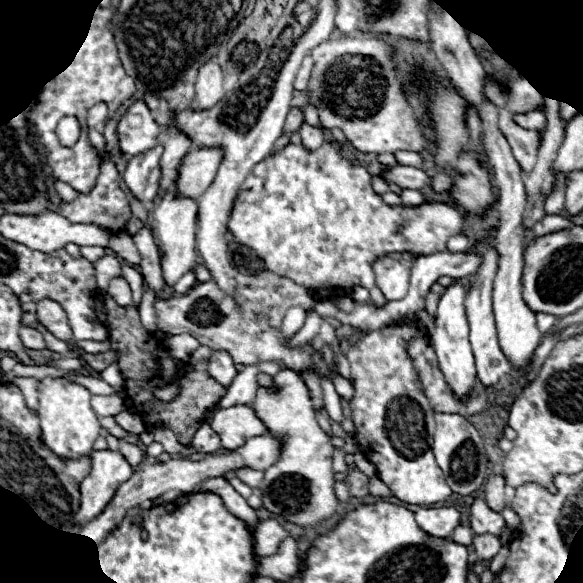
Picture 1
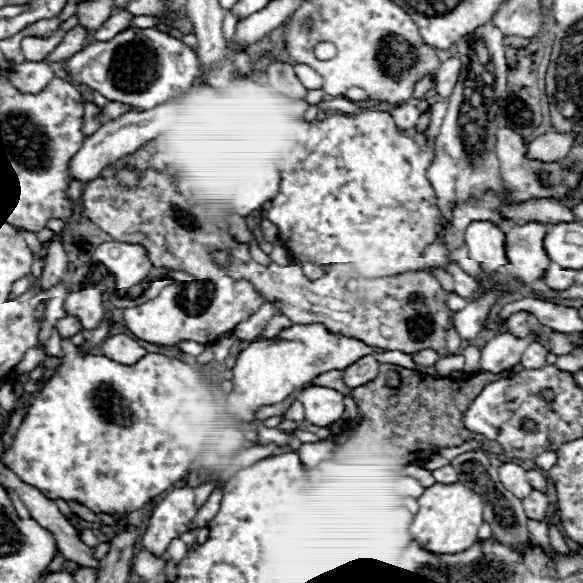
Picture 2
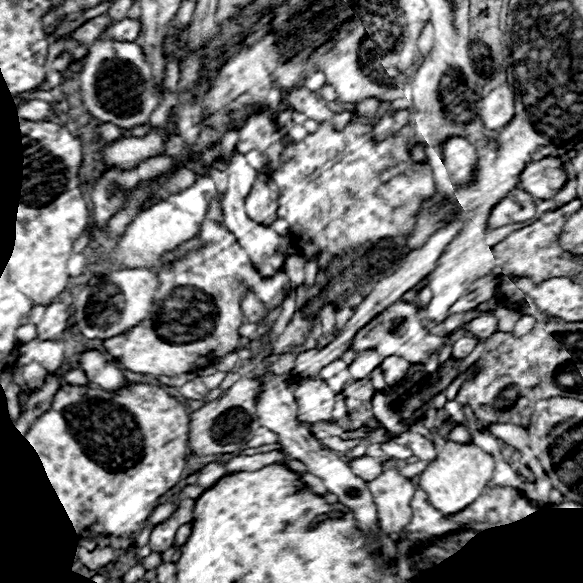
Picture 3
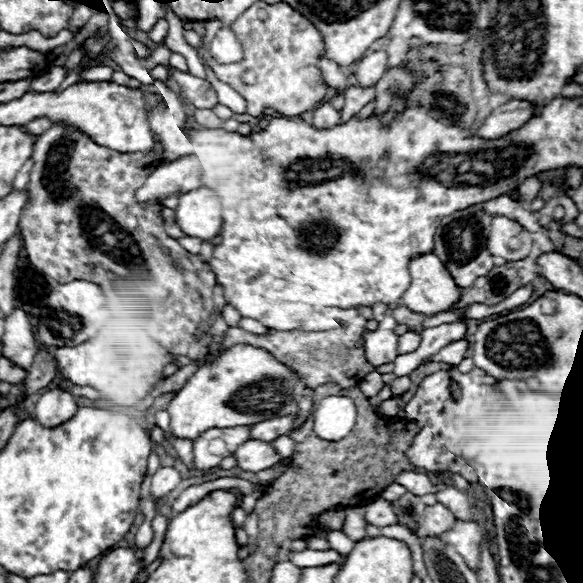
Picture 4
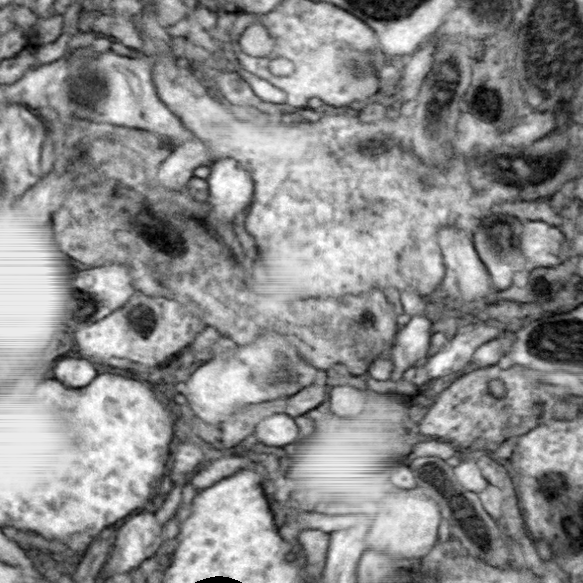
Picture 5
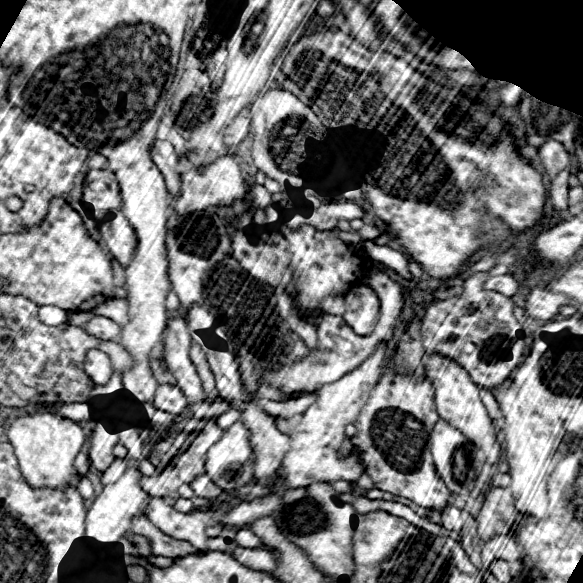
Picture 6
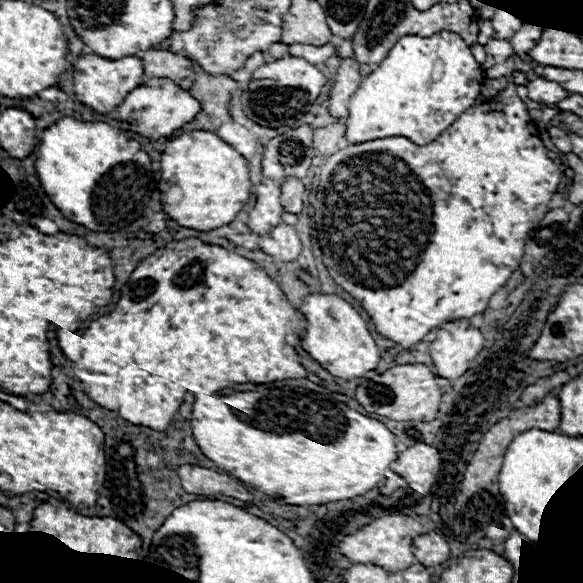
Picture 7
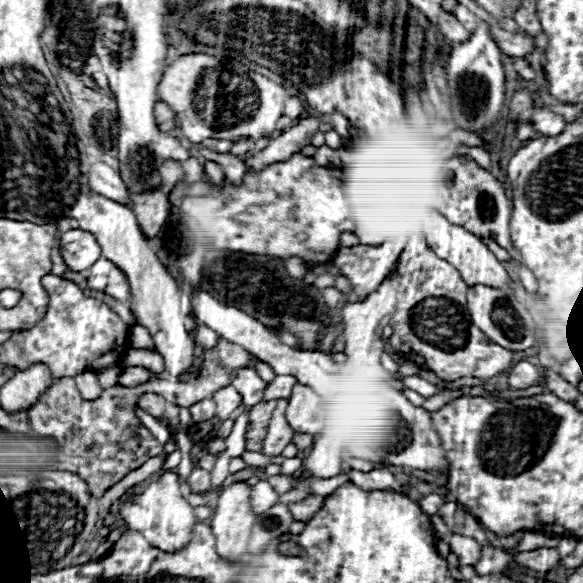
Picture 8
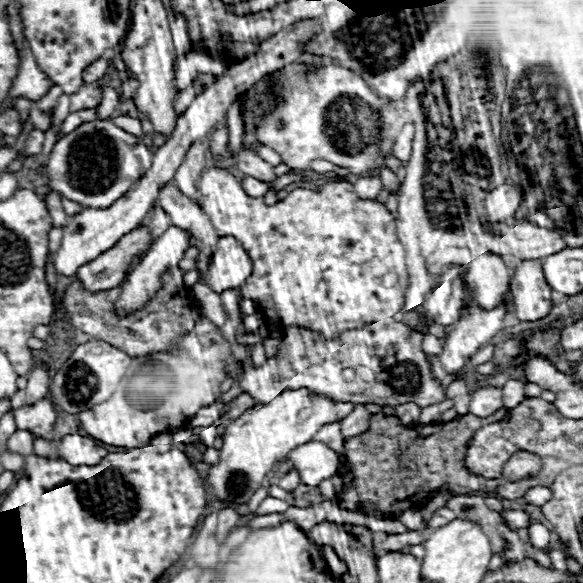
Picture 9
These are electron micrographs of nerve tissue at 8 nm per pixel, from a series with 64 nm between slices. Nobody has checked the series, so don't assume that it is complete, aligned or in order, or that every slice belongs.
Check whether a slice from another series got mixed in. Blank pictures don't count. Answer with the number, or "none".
7

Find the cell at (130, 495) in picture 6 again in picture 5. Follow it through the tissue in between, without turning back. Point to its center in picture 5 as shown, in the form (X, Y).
(340, 573)

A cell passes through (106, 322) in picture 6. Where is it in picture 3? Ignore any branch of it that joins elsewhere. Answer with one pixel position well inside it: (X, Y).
(485, 326)

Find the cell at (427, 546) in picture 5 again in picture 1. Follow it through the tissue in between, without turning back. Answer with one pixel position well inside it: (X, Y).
(68, 426)

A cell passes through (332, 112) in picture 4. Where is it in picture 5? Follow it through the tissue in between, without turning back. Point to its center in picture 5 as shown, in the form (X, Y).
(373, 111)

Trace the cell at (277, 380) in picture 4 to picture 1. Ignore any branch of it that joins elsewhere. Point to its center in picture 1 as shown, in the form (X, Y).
(297, 490)

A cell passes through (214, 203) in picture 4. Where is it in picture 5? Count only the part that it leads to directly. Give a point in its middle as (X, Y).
(231, 189)

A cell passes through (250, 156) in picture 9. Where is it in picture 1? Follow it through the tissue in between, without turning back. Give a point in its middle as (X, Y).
(401, 177)

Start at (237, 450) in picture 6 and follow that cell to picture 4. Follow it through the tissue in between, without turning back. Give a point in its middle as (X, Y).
(257, 456)

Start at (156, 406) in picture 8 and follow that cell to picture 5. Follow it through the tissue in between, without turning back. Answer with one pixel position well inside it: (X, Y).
(459, 351)

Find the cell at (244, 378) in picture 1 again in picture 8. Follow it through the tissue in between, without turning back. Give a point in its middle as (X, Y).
(281, 387)

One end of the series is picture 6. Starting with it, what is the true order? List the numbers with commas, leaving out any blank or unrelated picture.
6, 8, 3, 1, 9, 2, 5, 4

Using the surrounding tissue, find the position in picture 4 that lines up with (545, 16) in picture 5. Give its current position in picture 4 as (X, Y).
(508, 18)

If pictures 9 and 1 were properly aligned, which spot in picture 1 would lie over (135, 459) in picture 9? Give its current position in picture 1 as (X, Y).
(402, 530)

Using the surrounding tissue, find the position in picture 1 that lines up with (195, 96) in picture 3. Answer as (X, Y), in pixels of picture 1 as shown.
(507, 239)

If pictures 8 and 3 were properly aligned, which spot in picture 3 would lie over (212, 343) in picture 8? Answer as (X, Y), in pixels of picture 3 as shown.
(402, 311)

